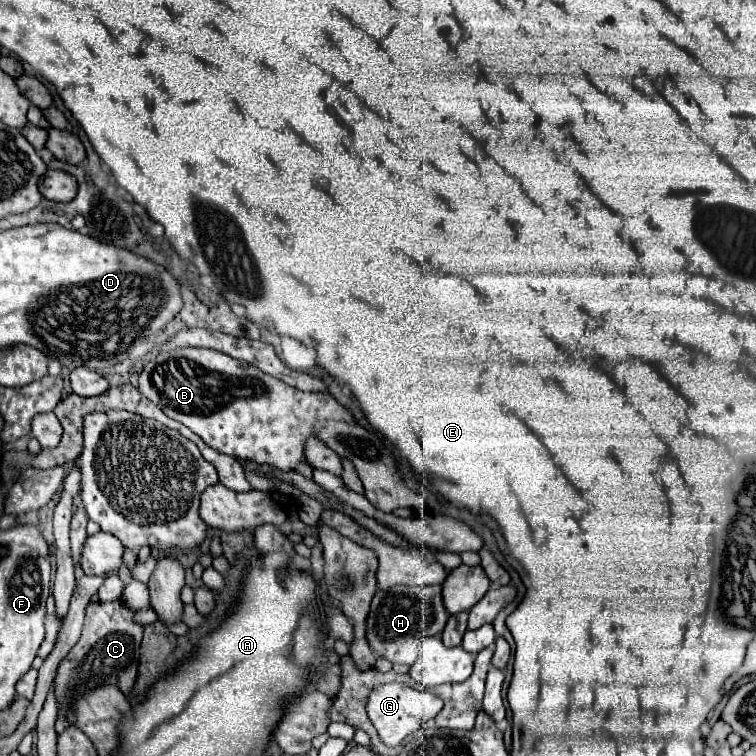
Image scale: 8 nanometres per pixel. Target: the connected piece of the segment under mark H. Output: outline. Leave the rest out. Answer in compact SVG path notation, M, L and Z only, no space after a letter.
M393 586L389 590L379 590L373 596L367 616L367 642L379 656L411 666L419 658L421 640L439 636L447 618L449 614L443 606L441 586Z

